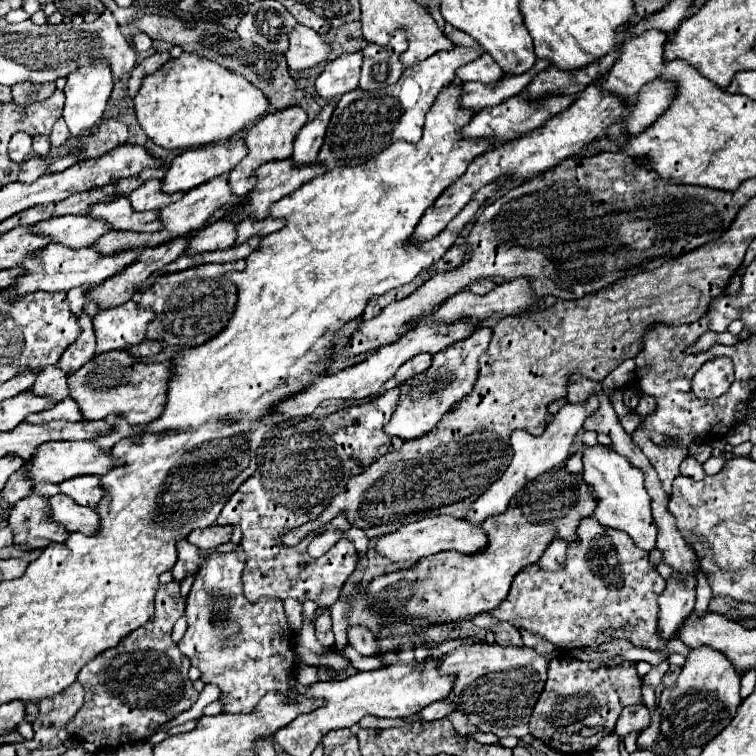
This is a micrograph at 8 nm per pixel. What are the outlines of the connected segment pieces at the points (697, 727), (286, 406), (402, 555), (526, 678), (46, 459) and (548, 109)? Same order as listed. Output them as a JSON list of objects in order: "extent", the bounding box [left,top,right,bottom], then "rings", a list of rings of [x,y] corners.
[{"extent":[660,646,740,750],"rings":[[[708,646],[696,648],[688,654],[678,680],[660,694],[660,732],[676,750],[704,746],[730,724],[740,702],[740,676],[726,656]]]},{"extent":[276,322,476,418],"rings":[[[456,322],[454,326],[434,326],[434,324],[424,324],[420,328],[412,328],[410,332],[406,332],[402,338],[398,338],[396,342],[392,344],[386,344],[386,346],[380,346],[378,352],[372,352],[366,356],[366,360],[362,360],[360,364],[354,364],[350,368],[344,368],[340,370],[338,374],[332,374],[332,376],[320,376],[316,378],[316,382],[306,388],[304,392],[284,400],[282,404],[276,406],[276,412],[284,414],[286,418],[302,418],[306,414],[312,414],[320,402],[328,400],[328,398],[342,398],[342,400],[358,400],[358,398],[368,398],[368,396],[374,396],[380,392],[380,388],[384,386],[386,380],[390,380],[394,376],[394,372],[404,364],[408,362],[410,358],[422,354],[422,352],[440,352],[444,350],[448,344],[454,344],[456,340],[462,340],[466,336],[470,336],[470,332],[476,328],[476,322]]]},{"extent":[376,516,486,562],"rings":[[[426,516],[412,524],[398,528],[392,534],[376,538],[376,552],[392,562],[418,562],[420,558],[438,554],[442,550],[458,550],[462,554],[480,552],[486,546],[486,534],[480,526],[466,522],[464,518],[456,516]]]},{"extent":[438,642,548,738],"rings":[[[484,642],[462,644],[438,660],[440,674],[454,674],[452,702],[456,708],[466,714],[470,724],[478,730],[492,732],[498,738],[524,738],[528,734],[532,708],[546,682],[546,668],[548,658],[536,654],[532,648],[502,648],[498,644],[488,646]]]},{"extent":[22,440,116,484],"rings":[[[88,440],[86,442],[44,442],[44,444],[40,444],[40,448],[36,448],[34,456],[22,464],[22,470],[26,472],[26,476],[32,484],[38,484],[38,482],[58,484],[62,480],[82,476],[82,474],[102,476],[114,464],[116,462],[110,458],[108,452],[102,452],[94,442],[88,442]]]},{"extent":[460,94,574,142],"rings":[[[524,94],[508,98],[506,102],[492,106],[492,108],[484,108],[480,112],[476,112],[476,116],[472,116],[472,120],[460,130],[460,138],[464,140],[492,140],[492,142],[508,142],[514,140],[516,136],[524,136],[540,126],[544,126],[552,116],[556,116],[558,112],[566,110],[574,100],[564,98],[564,96],[548,96],[548,100],[538,100],[536,104],[528,102]]]}]

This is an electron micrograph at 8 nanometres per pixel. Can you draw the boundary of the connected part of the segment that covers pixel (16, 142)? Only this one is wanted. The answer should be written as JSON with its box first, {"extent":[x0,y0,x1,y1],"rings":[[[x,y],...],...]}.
{"extent":[8,132,32,164],"rings":[[[24,132],[14,134],[12,140],[10,140],[10,144],[8,144],[8,154],[10,154],[10,158],[12,158],[14,162],[22,164],[22,162],[30,156],[30,152],[32,152],[32,136],[28,136],[28,134],[24,134]]]}

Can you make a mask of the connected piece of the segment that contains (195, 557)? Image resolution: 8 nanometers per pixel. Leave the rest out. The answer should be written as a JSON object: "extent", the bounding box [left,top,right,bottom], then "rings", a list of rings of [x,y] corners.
{"extent":[172,540,201,582],"rings":[[[186,540],[179,541],[176,547],[178,560],[172,572],[174,572],[174,578],[180,582],[180,580],[196,574],[201,564],[201,553],[196,546],[188,544]]]}

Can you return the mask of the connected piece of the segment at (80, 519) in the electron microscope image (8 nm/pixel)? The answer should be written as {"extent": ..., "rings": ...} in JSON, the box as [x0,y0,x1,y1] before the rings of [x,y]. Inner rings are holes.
{"extent":[48,494,98,534],"rings":[[[56,494],[48,498],[48,518],[56,524],[64,526],[68,532],[82,532],[92,534],[98,530],[98,514],[94,508],[78,506],[64,494]]]}

